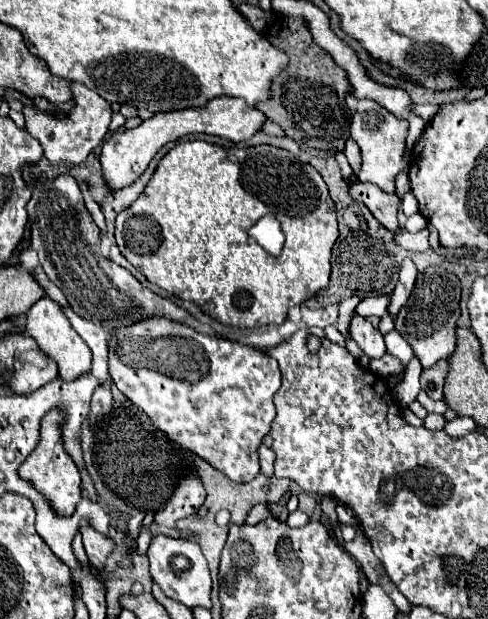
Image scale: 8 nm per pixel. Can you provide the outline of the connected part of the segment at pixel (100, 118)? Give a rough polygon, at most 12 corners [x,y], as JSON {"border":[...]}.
{"border":[[71,83],[63,117],[23,107],[45,157],[83,163],[109,131],[111,103]]}

